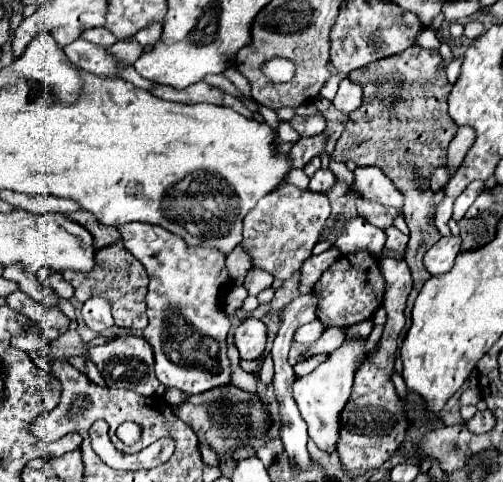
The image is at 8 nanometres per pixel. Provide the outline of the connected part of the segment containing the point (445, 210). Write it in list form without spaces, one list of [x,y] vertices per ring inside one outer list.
[[[445,198],[437,210],[435,210],[435,224],[437,224],[437,230],[441,232],[441,236],[449,236],[449,228],[447,228],[447,222],[451,220],[451,208],[453,208],[453,198]]]

